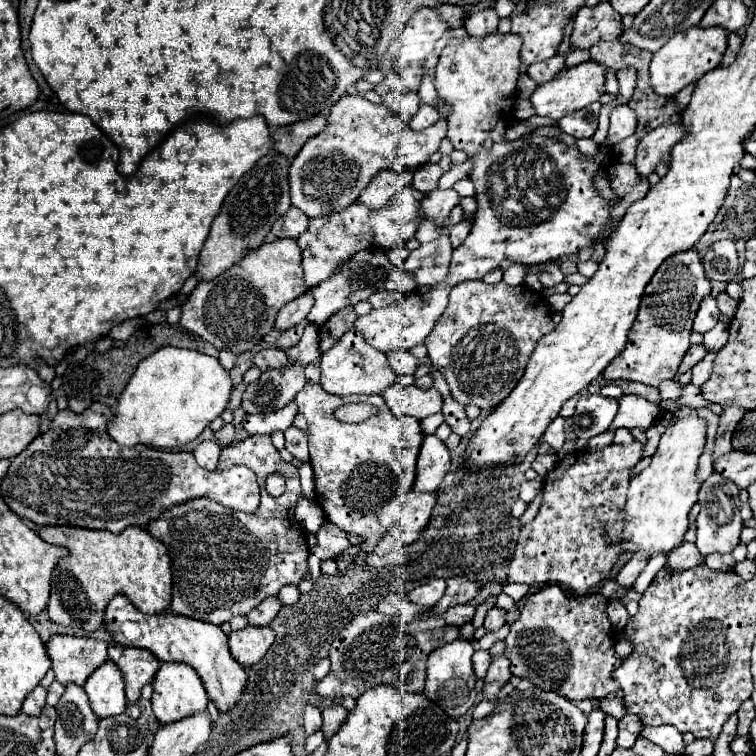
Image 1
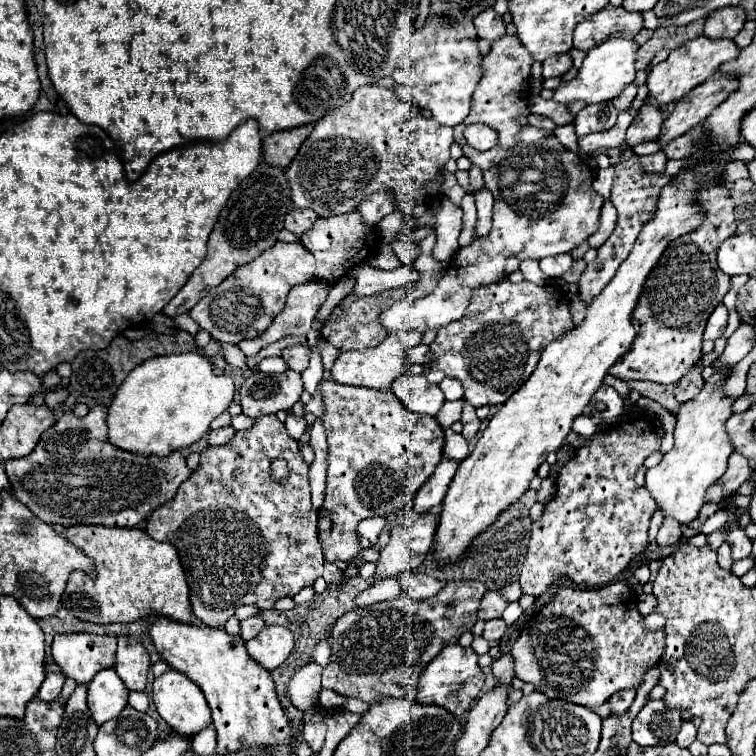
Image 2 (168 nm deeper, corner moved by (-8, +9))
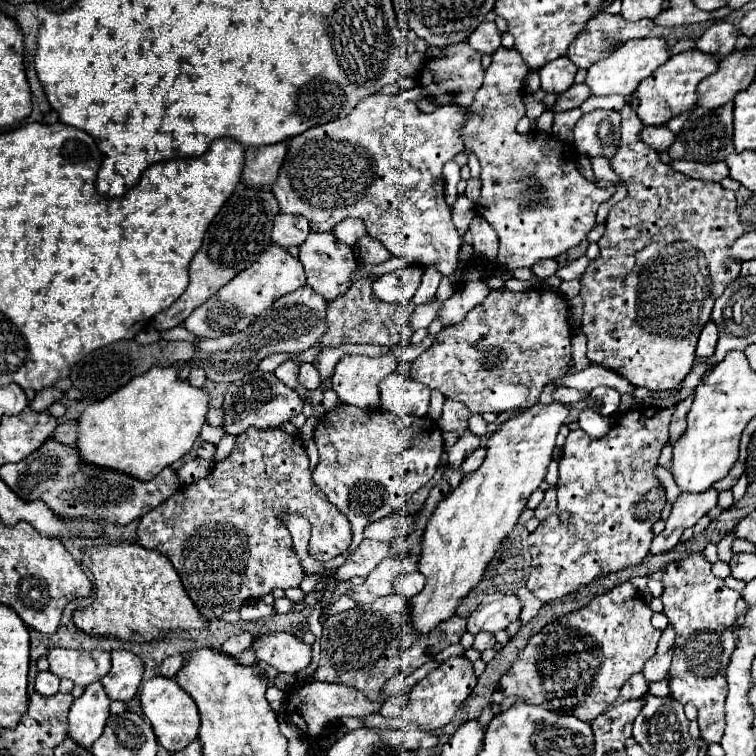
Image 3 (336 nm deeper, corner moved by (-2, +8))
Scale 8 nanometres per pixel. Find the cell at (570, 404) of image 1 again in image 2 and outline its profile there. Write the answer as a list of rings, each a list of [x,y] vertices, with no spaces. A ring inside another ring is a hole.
[[[581,414],[576,417],[572,423],[572,431],[578,435],[591,436],[596,432],[597,426],[593,423],[590,417]]]

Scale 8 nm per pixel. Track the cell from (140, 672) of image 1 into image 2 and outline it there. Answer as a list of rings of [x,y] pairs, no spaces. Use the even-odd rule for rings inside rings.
[[[130,636],[118,638],[118,666],[114,670],[122,678],[128,690],[142,692],[146,688],[148,670],[150,670],[150,654],[148,650]]]

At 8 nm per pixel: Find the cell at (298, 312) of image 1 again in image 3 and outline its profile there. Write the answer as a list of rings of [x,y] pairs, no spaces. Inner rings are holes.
[[[304,285],[298,291],[280,297],[274,305],[264,309],[258,315],[258,319],[254,319],[254,323],[246,327],[244,331],[222,335],[216,339],[198,339],[198,343],[194,345],[196,351],[192,359],[188,359],[186,363],[190,367],[200,367],[200,361],[202,361],[208,381],[214,381],[214,383],[240,381],[246,373],[256,371],[258,363],[272,353],[302,353],[310,347],[316,347],[320,343],[320,337],[328,331],[326,307],[328,307],[328,301],[320,293],[316,293],[312,287]],[[206,367],[212,367],[212,371],[218,373],[218,379],[210,379]]]

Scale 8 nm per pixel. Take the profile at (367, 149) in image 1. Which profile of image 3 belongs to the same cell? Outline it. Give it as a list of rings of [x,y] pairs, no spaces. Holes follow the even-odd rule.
[[[376,93],[358,103],[344,119],[312,127],[290,139],[280,175],[272,185],[272,193],[282,213],[304,215],[312,231],[330,231],[346,217],[358,217],[366,225],[366,233],[382,241],[392,255],[414,265],[434,265],[440,275],[452,275],[458,265],[460,235],[452,223],[450,207],[444,199],[442,167],[464,151],[460,131],[466,123],[468,109],[442,105],[434,113],[422,113],[414,101],[402,95]]]

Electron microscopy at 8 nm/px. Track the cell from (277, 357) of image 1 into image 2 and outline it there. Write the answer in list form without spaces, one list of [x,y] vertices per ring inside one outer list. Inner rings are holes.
[[[294,344],[294,346],[288,346],[282,350],[282,360],[286,362],[286,366],[290,370],[296,370],[296,372],[302,372],[308,362],[310,362],[310,346],[306,344]]]

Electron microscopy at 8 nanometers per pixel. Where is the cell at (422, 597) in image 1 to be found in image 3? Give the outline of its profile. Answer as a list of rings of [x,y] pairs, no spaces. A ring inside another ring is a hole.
[[[412,571],[412,573],[402,573],[402,575],[398,575],[398,579],[396,579],[396,593],[398,595],[402,595],[404,599],[412,599],[416,593],[420,593],[422,591],[422,587],[424,587],[424,575],[420,573],[420,571]]]

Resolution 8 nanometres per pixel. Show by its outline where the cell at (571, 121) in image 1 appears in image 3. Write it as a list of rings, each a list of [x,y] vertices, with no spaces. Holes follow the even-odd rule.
[[[596,109],[596,111],[582,115],[574,127],[576,149],[588,157],[606,157],[610,161],[614,157],[614,153],[618,151],[618,145],[620,145],[620,121],[622,121],[620,113],[604,111],[604,109]],[[604,141],[610,141],[612,147],[604,147]]]

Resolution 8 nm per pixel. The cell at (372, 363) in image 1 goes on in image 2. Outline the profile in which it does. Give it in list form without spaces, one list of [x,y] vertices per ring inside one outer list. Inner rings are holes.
[[[386,336],[384,342],[380,342],[374,348],[366,350],[346,350],[340,352],[334,366],[332,366],[332,380],[338,384],[352,384],[352,386],[364,386],[364,388],[376,388],[376,390],[390,390],[392,382],[406,372],[406,352],[402,350],[398,336]]]

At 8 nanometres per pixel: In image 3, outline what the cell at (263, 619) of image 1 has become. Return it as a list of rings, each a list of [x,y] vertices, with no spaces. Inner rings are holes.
[[[240,633],[240,635],[230,637],[230,639],[220,647],[220,651],[222,651],[224,655],[228,655],[228,657],[238,657],[246,647],[250,647],[250,643],[252,643],[252,635],[250,635],[250,633]]]

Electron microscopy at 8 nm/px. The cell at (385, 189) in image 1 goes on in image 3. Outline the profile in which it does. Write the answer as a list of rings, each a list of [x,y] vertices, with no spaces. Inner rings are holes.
[[[344,219],[332,229],[332,233],[334,233],[336,241],[346,243],[346,245],[354,245],[362,235],[366,235],[360,219]]]

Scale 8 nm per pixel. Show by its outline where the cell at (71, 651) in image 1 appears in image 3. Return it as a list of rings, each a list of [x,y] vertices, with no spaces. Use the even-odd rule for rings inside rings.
[[[50,649],[50,671],[58,677],[72,679],[76,685],[90,685],[100,681],[110,671],[108,651],[76,651],[76,649]]]

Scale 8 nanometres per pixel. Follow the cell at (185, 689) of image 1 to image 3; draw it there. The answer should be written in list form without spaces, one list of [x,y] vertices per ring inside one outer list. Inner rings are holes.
[[[154,677],[154,679],[146,681],[146,683],[142,685],[140,703],[142,703],[144,717],[150,721],[158,743],[160,743],[166,751],[170,751],[170,753],[182,751],[190,741],[194,741],[194,739],[198,737],[200,715],[198,715],[196,703],[194,703],[194,699],[192,699],[174,679]]]

